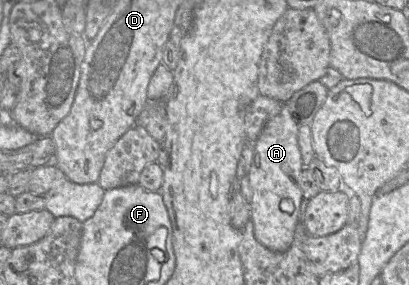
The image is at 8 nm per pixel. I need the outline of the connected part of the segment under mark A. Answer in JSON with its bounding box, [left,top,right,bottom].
[248,103,305,252]

